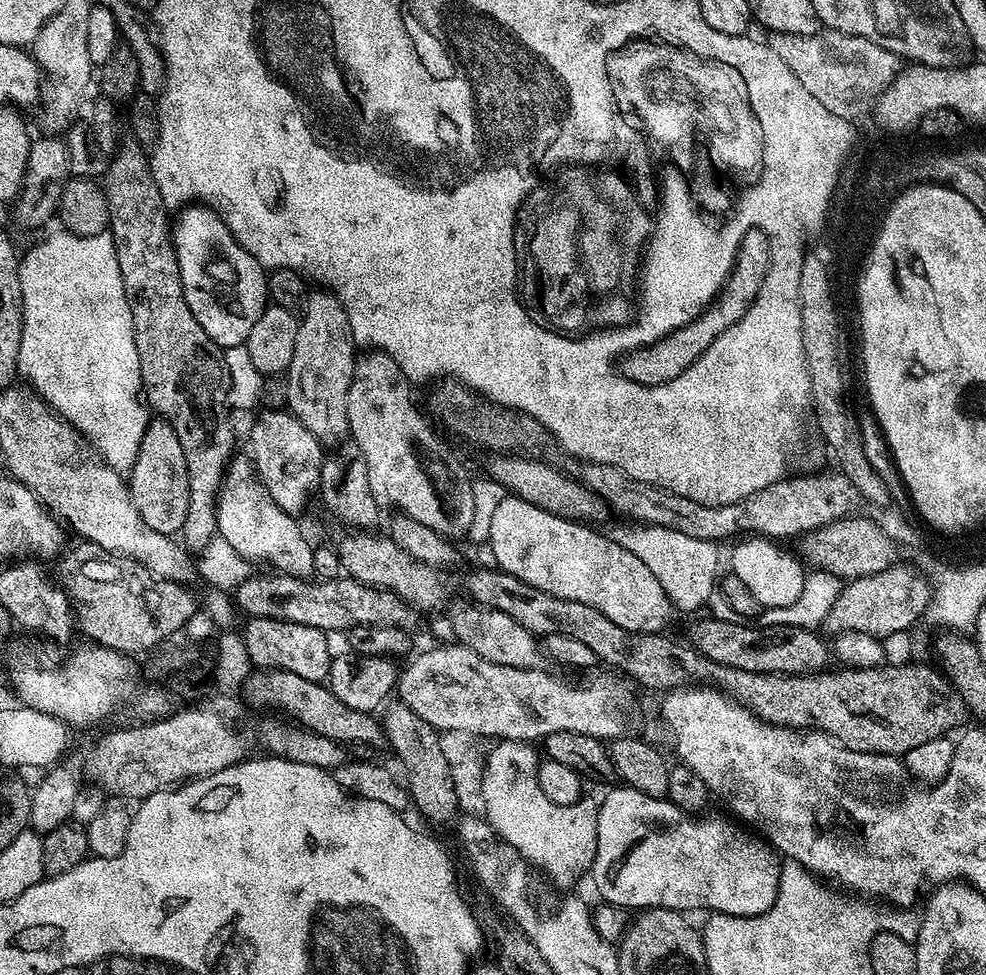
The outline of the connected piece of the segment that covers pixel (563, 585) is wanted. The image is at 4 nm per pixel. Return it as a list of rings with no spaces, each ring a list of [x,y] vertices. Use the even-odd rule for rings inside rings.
[[[511,494],[503,497],[505,500],[500,500],[496,504],[496,509],[492,512],[492,517],[486,520],[486,542],[488,538],[488,544],[492,547],[492,556],[494,559],[495,567],[499,568],[502,572],[509,572],[514,574],[514,578],[518,578],[522,582],[526,582],[530,586],[534,586],[538,590],[546,590],[546,594],[554,594],[554,598],[570,598],[570,602],[582,602],[586,606],[594,606],[594,610],[602,610],[602,614],[606,614],[606,618],[610,618],[610,622],[615,622],[617,626],[622,626],[622,630],[630,630],[631,632],[659,632],[663,633],[664,628],[672,620],[672,614],[674,615],[674,607],[663,592],[662,586],[658,580],[654,578],[650,572],[649,567],[636,558],[634,554],[623,549],[622,546],[617,544],[614,540],[611,540],[609,535],[600,534],[595,532],[595,527],[589,526],[584,522],[577,522],[575,520],[567,520],[561,516],[555,516],[550,514],[546,510],[542,510],[538,506],[534,506],[530,502],[526,502],[521,496],[514,496]]]

